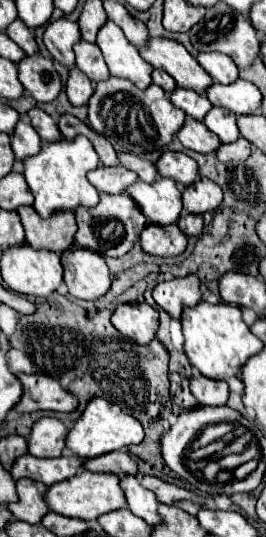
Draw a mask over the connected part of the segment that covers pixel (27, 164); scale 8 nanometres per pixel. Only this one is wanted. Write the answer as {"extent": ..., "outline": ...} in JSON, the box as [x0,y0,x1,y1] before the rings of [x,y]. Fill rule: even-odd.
{"extent":[23,135,99,217],"outline":[[[79,135],[71,141],[59,139],[53,143],[43,143],[37,155],[31,155],[31,161],[23,161],[25,181],[35,197],[33,209],[41,217],[49,217],[55,211],[75,211],[75,207],[93,207],[99,201],[97,189],[87,181],[87,173],[99,165],[99,157],[87,137]]]}

